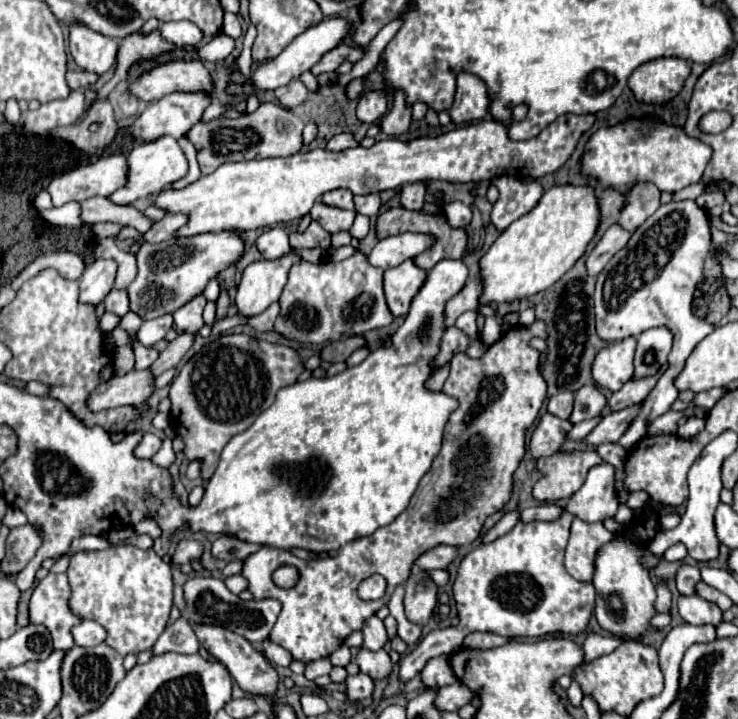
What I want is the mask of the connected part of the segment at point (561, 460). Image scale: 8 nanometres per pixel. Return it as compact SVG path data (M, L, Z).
M596 450L588 452L558 452L538 460L542 470L540 480L534 484L534 498L540 502L568 500L584 482L586 472L600 464Z

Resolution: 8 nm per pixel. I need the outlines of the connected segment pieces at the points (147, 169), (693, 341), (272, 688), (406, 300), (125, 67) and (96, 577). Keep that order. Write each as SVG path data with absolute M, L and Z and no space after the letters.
M160 136L156 140L136 140L134 148L126 154L128 162L128 182L122 190L116 190L112 196L108 196L114 204L130 204L136 198L144 198L150 194L158 194L172 186L172 182L180 180L188 172L188 162L178 146L178 142L170 136Z
M682 200L682 202L668 202L660 206L628 240L628 244L612 256L612 260L606 264L606 268L600 272L596 280L596 294L594 294L594 304L596 304L596 332L600 338L606 342L616 342L626 336L636 336L642 332L642 326L666 326L672 334L674 341L672 347L672 362L668 362L668 370L660 376L660 382L652 388L652 394L644 398L640 406L640 414L632 420L630 428L624 432L624 436L618 440L618 444L624 450L636 448L636 442L646 436L648 424L654 418L666 414L674 400L678 398L678 388L674 386L676 374L684 368L686 358L690 356L692 348L704 340L716 326L714 324L704 324L700 318L692 314L692 290L694 286L702 280L702 270L704 270L704 260L712 248L712 234L710 234L710 218L704 208L700 208L694 200Z
M194 624L194 632L196 638L200 640L200 644L208 650L208 654L216 660L220 660L228 672L232 674L232 678L240 684L242 690L250 692L250 694L274 694L278 688L278 674L276 670L264 660L264 656L242 636L224 630L222 626L208 626L208 624Z
M404 260L400 266L384 272L384 294L394 318L406 316L414 294L426 280L426 272L412 260Z
M158 30L152 32L150 36L142 36L140 32L136 32L136 34L130 34L130 36L122 38L120 40L120 50L118 50L118 70L116 70L116 74L114 74L114 78L110 82L106 82L104 86L100 86L96 90L96 100L106 98L114 90L114 86L120 80L126 78L126 74L128 74L128 70L130 70L132 64L136 64L140 60L154 58L154 56L158 56L162 52L172 50L172 48L174 48L174 44L166 42L160 36Z
M132 544L116 546L100 552L80 552L70 558L68 580L72 586L72 596L68 606L76 616L96 620L100 626L104 626L108 632L106 644L114 648L120 656L140 654L144 650L150 650L166 628L170 608L172 608L172 572L170 570L172 570L170 564L166 564L160 556L156 556L154 550L140 550Z

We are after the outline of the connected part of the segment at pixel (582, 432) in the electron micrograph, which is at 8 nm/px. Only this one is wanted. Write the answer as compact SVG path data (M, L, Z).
M596 416L596 418L592 418L592 420L584 420L584 422L576 424L576 426L568 432L568 438L566 438L566 440L582 440L584 436L588 436L588 434L592 432L592 428L600 422L600 418L602 418L602 416Z

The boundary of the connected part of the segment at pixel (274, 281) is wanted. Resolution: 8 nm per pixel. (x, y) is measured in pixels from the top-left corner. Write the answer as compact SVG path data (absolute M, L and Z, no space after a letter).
M290 252L280 260L260 260L250 264L236 290L236 308L242 316L256 316L264 312L272 302L280 298L280 292L286 284L288 270L292 264L300 262L300 258Z

